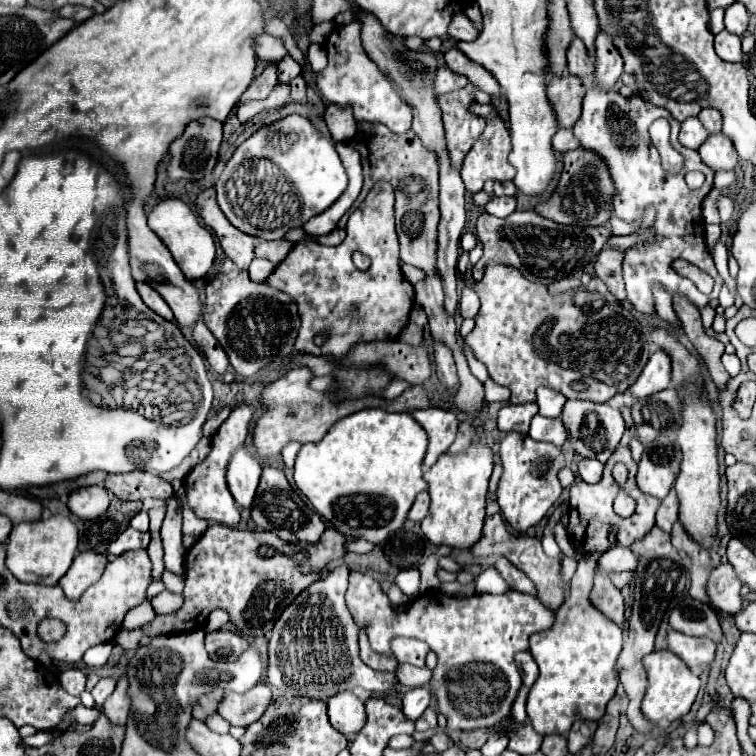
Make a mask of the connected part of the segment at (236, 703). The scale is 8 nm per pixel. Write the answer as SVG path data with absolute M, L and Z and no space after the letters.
M261 682L245 694L227 692L219 702L217 712L231 724L231 726L249 726L251 722L259 720L271 702L271 688L269 684Z

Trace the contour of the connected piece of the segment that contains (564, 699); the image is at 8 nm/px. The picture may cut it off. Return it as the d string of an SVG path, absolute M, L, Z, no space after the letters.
M583 558L571 580L563 606L555 612L553 628L531 634L531 654L539 666L539 678L529 690L527 716L539 734L567 734L575 720L599 720L617 690L615 662L623 646L623 630L599 612L589 594L593 590L591 558Z

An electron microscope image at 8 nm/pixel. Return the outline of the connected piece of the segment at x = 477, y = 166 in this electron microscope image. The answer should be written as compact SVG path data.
M471 104L471 114L477 114L485 120L485 130L483 134L477 138L477 142L471 146L471 150L467 152L465 160L463 160L463 166L461 166L461 178L463 178L463 184L465 184L465 190L467 192L481 192L483 190L483 184L487 180L493 180L493 182L507 182L507 180L513 180L515 176L515 170L511 170L511 164L507 164L507 156L509 156L509 150L511 150L511 144L509 144L509 132L499 116L499 110L493 106L493 104Z

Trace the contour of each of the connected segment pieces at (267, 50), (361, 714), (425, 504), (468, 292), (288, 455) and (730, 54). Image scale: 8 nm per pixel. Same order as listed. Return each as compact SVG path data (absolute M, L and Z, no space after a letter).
M263 34L259 36L259 40L255 40L255 52L265 62L279 62L281 58L287 56L283 38L277 38L271 34Z
M339 692L327 702L329 722L333 728L343 732L345 736L357 734L365 724L365 704L351 692Z
M421 492L413 504L413 508L409 510L409 520L413 522L421 522L425 516L429 514L429 494L427 492Z
M465 286L459 302L459 314L463 318L475 318L477 312L479 312L479 296L475 290Z
M289 442L289 444L281 450L281 456L283 456L283 462L285 462L287 468L293 468L293 462L295 462L295 456L297 456L299 448L301 448L299 442Z
M723 30L715 36L715 52L725 62L741 62L741 36L731 34L729 30Z

